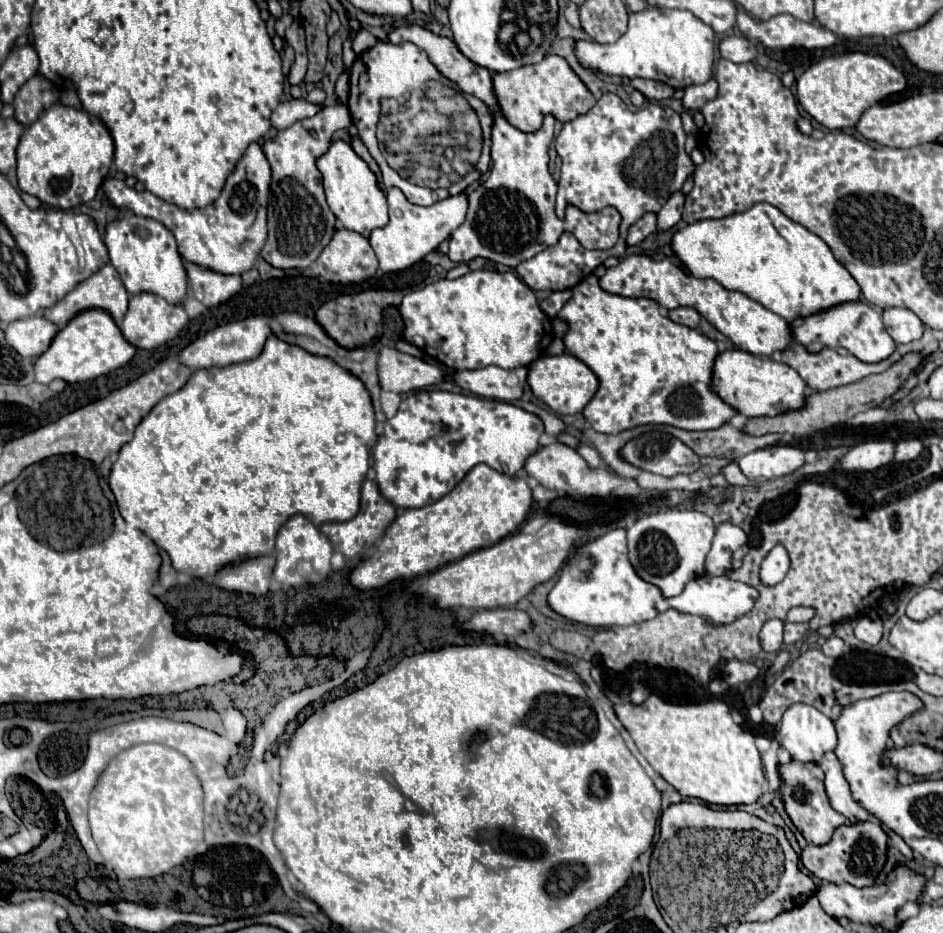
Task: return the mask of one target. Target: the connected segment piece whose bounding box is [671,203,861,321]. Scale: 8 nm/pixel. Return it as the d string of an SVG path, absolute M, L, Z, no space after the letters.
M755 203L749 211L723 219L691 223L673 235L671 247L695 277L709 277L729 291L745 293L787 321L861 297L859 283L833 257L827 243L769 203Z

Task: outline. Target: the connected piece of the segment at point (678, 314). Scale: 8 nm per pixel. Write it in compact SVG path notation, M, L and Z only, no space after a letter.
M677 307L669 311L669 319L679 323L679 325L687 325L687 327L697 327L699 325L699 313L691 307Z

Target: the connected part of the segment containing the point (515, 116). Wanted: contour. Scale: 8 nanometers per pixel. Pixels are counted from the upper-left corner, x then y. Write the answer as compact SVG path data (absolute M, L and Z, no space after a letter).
M547 55L537 65L519 67L509 73L495 73L493 89L505 119L523 133L539 131L539 127L543 125L543 115L553 115L557 121L569 123L577 115L585 115L595 103L591 91L559 55Z

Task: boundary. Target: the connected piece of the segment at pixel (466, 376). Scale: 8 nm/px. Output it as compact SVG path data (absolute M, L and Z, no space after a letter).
M483 367L473 371L455 371L453 381L479 397L497 399L497 401L517 401L523 395L527 381L527 367L501 369L501 367Z

